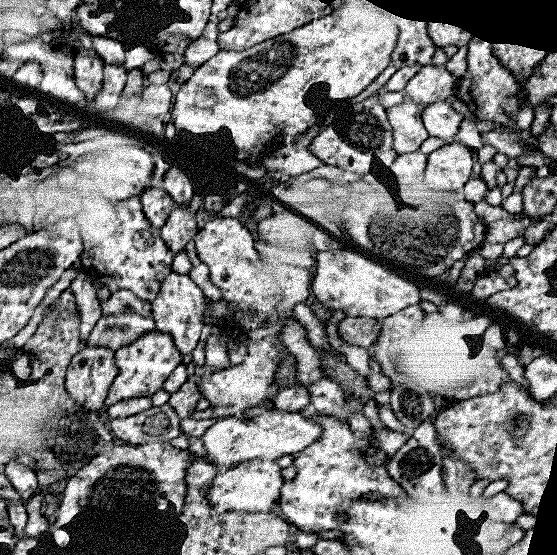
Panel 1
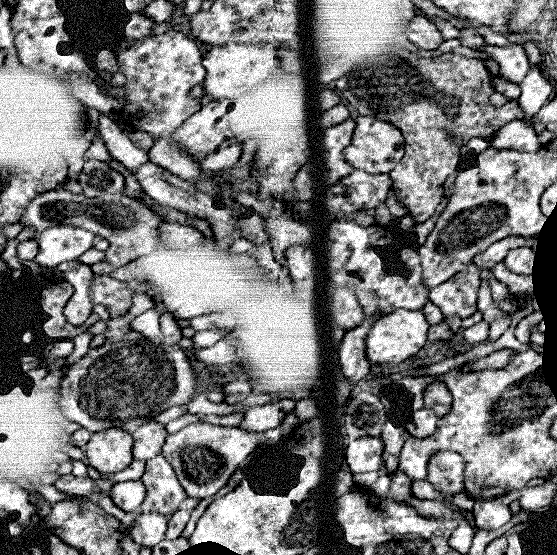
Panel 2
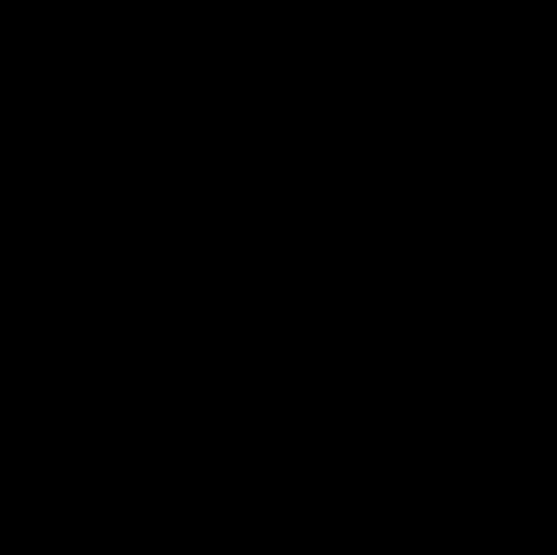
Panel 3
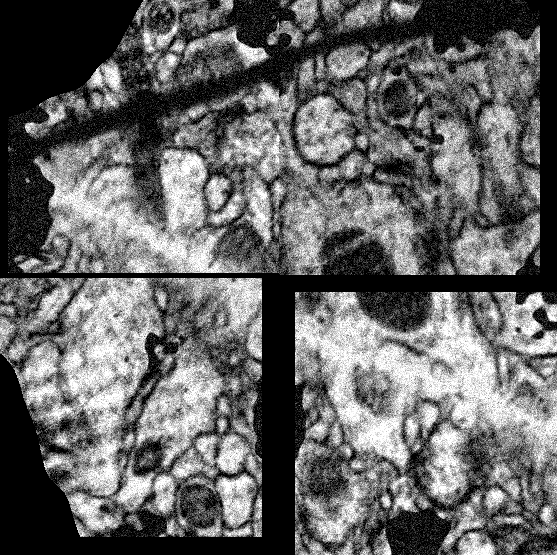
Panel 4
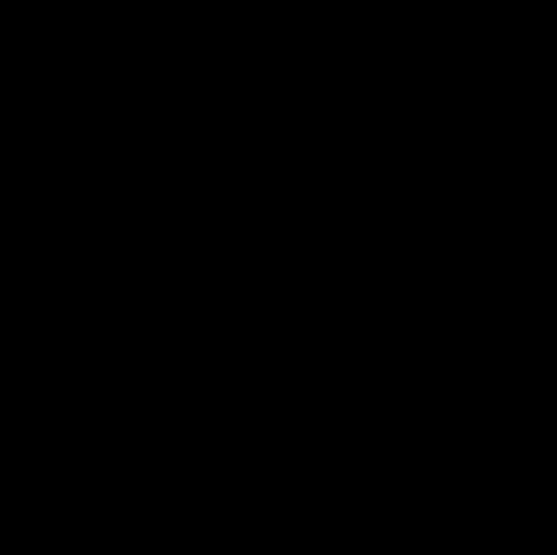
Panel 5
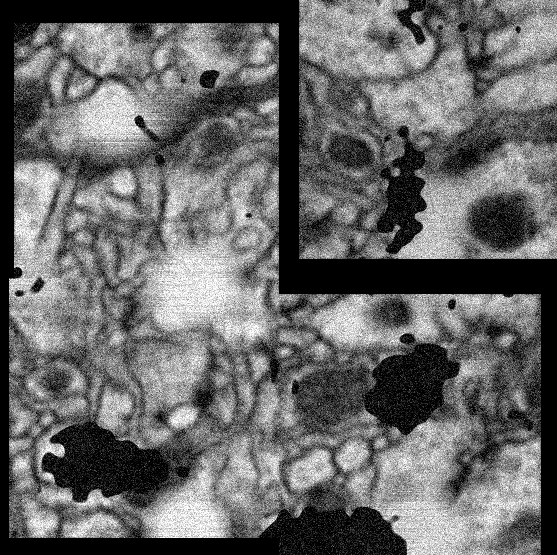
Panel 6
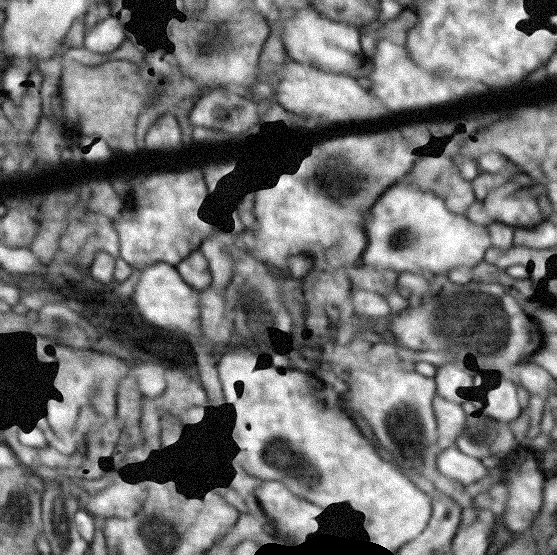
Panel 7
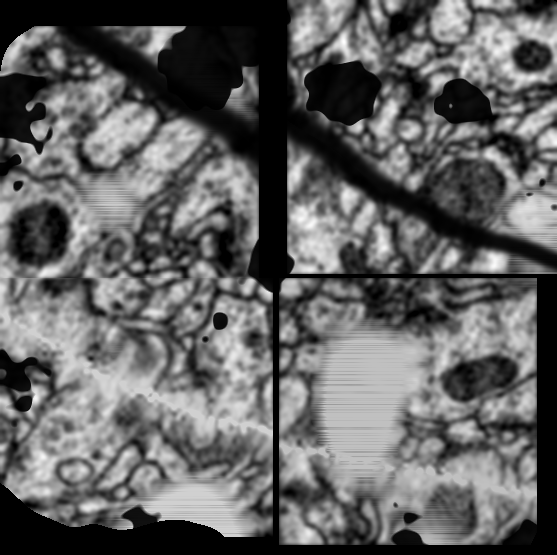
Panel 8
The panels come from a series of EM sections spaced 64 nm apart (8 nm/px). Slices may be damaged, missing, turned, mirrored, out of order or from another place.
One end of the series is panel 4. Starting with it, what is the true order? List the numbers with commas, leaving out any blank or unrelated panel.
4, 6, 7, 8, 1, 2

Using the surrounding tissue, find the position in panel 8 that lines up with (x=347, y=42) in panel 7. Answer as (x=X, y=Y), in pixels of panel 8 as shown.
(x=129, y=111)

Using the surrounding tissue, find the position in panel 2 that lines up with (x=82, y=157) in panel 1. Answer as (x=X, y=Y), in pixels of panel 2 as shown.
(x=439, y=342)

